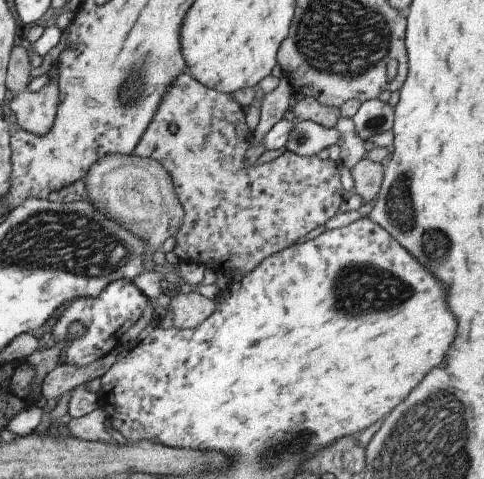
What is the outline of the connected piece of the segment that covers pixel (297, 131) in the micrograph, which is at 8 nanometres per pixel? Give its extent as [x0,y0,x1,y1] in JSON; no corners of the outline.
[284,113,340,156]

